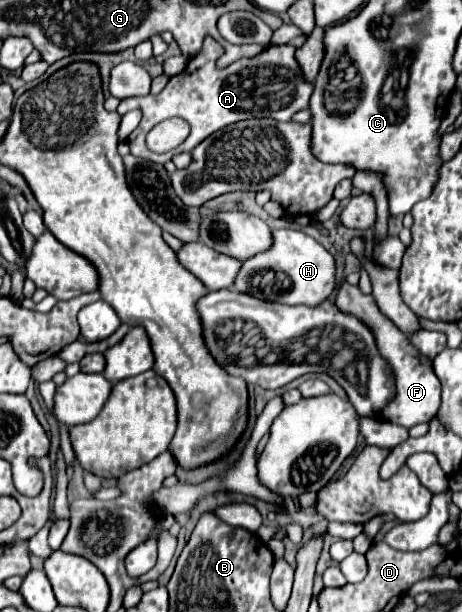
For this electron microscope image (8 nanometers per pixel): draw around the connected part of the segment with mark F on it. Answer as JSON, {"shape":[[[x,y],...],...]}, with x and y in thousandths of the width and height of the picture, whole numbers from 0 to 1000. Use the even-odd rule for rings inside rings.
{"shape":[[[745,461],[732,474],[727,500],[749,513],[771,516],[784,529],[792,529],[805,539],[823,582],[840,592],[840,598],[853,608],[857,647],[823,670],[823,676],[818,676],[823,686],[866,693],[874,699],[892,699],[909,690],[931,690],[952,663],[952,621],[944,618],[935,598],[926,598],[926,592],[918,592],[918,585],[909,585],[909,578],[900,578],[900,572],[892,572],[892,565],[883,565],[883,556],[861,539],[861,533],[840,516],[831,516],[823,510],[823,503],[814,500],[810,487],[788,484],[775,467],[758,467],[753,461]]]}

